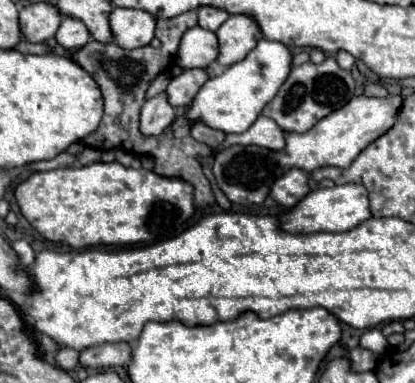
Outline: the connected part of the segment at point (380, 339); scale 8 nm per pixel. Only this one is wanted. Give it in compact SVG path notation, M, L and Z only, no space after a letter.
M369 329L361 335L361 347L377 353L377 355L385 355L387 351L387 339L383 337L383 333L379 329Z

